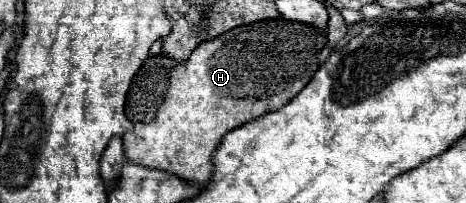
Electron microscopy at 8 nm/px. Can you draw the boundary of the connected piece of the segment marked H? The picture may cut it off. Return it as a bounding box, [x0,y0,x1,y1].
[122,18,326,184]

